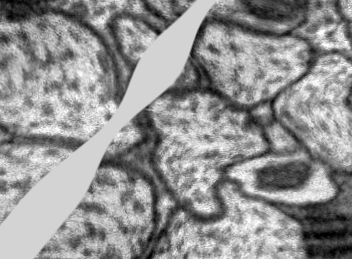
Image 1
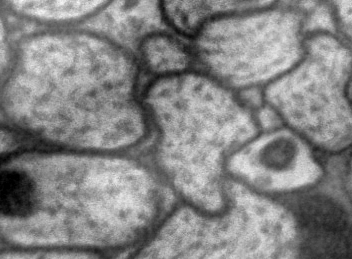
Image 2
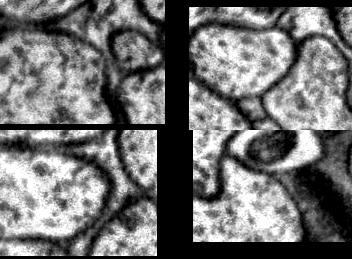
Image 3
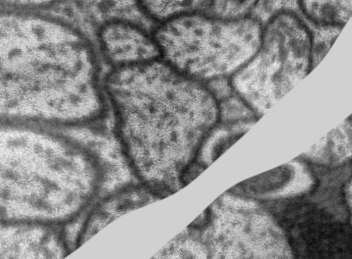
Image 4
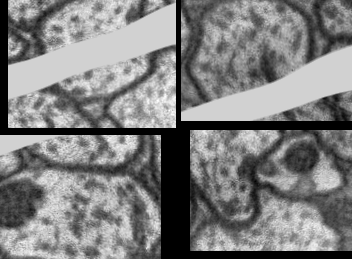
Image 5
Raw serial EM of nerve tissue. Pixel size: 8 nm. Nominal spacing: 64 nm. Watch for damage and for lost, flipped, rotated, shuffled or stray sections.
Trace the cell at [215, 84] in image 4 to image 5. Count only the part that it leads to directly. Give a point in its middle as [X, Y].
[95, 110]

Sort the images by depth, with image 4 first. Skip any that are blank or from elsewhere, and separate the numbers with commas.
4, 3, 1, 2, 5

